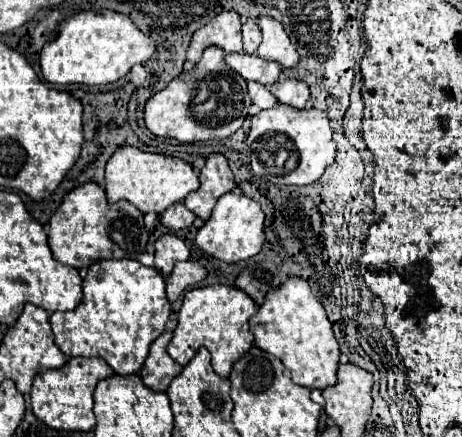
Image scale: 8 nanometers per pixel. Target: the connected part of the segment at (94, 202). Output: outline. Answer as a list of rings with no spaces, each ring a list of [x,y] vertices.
[[[90,181],[72,191],[68,191],[50,219],[48,243],[56,261],[70,265],[74,269],[90,267],[100,259],[138,259],[148,243],[148,233],[144,229],[144,213],[128,201],[118,201],[114,205],[106,201],[104,189]]]

